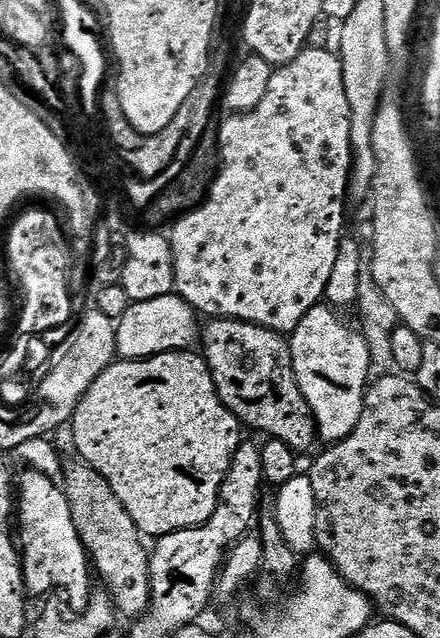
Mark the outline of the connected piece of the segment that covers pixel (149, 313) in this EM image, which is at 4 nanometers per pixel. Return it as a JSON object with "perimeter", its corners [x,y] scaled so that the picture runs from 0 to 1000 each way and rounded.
{"perimeter":[[[402,459],[355,466],[345,472],[298,475],[293,484],[264,502],[261,541],[266,544],[266,561],[277,566],[334,563],[375,550],[420,550],[439,545],[455,525],[455,505],[450,506],[450,500],[455,502],[452,489],[420,475]]]}

